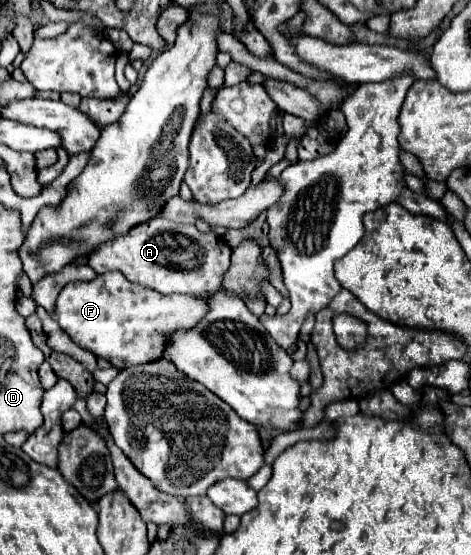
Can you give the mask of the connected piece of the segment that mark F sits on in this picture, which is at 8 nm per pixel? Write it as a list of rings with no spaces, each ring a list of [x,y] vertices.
[[[106,272],[106,274],[98,274],[94,280],[88,282],[84,280],[68,282],[58,296],[54,318],[76,344],[94,352],[96,356],[110,360],[116,368],[124,368],[126,364],[142,364],[142,362],[158,360],[162,354],[162,344],[166,344],[166,336],[174,332],[174,328],[192,328],[206,314],[206,298],[208,296],[200,296],[200,298],[162,296],[154,290],[132,284],[122,272]]]

